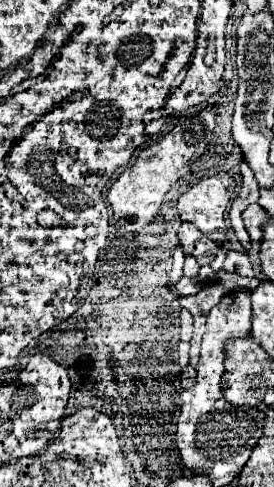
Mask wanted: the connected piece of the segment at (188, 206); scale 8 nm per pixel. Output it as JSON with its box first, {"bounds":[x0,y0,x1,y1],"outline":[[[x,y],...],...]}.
{"bounds":[178,171,234,243],"outline":[[[224,171],[198,181],[178,199],[180,219],[194,223],[206,237],[222,243],[226,239],[224,213],[232,199],[234,187],[234,177]]]}

